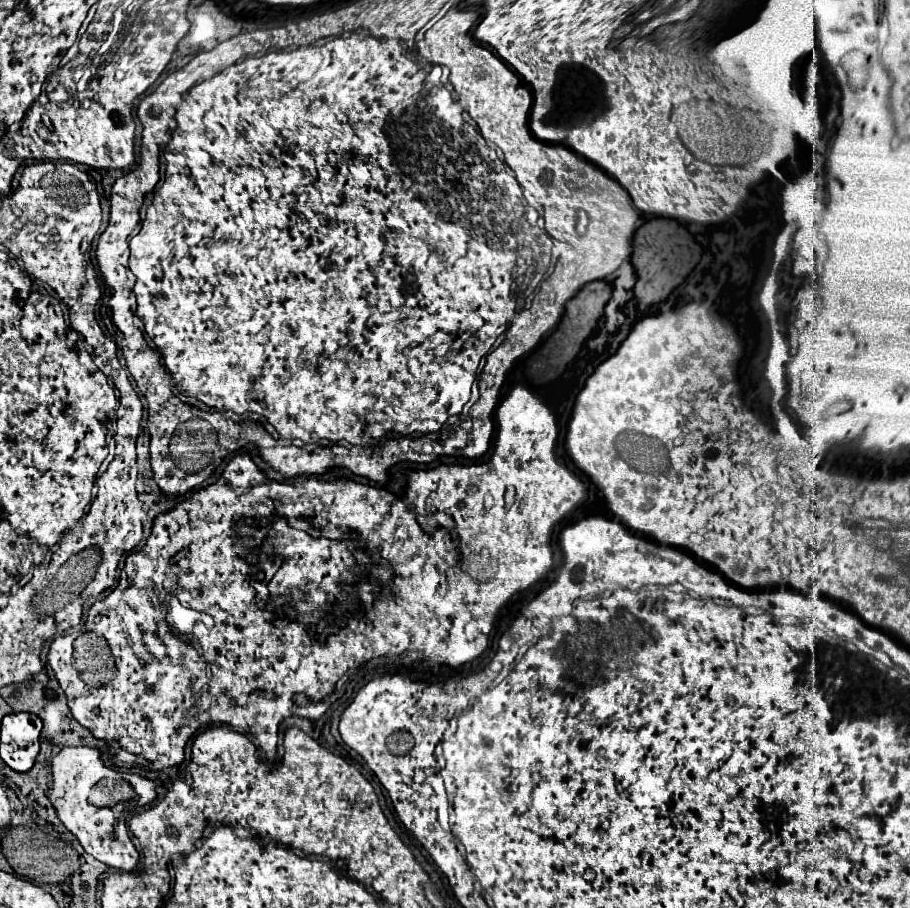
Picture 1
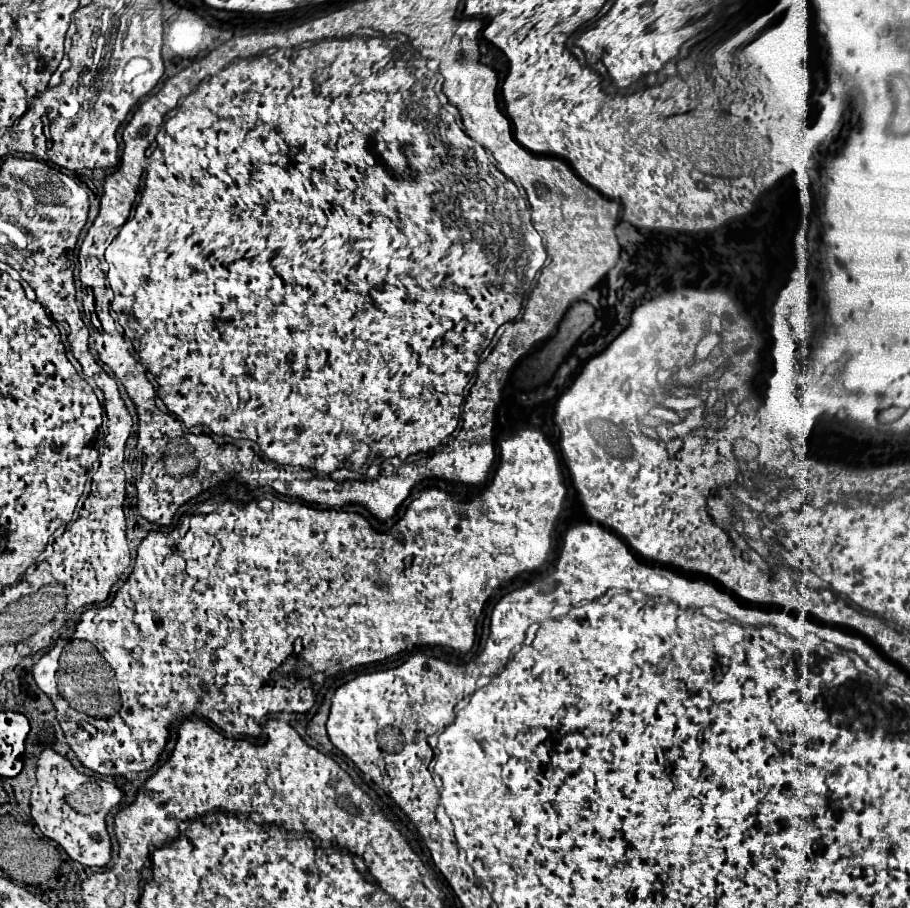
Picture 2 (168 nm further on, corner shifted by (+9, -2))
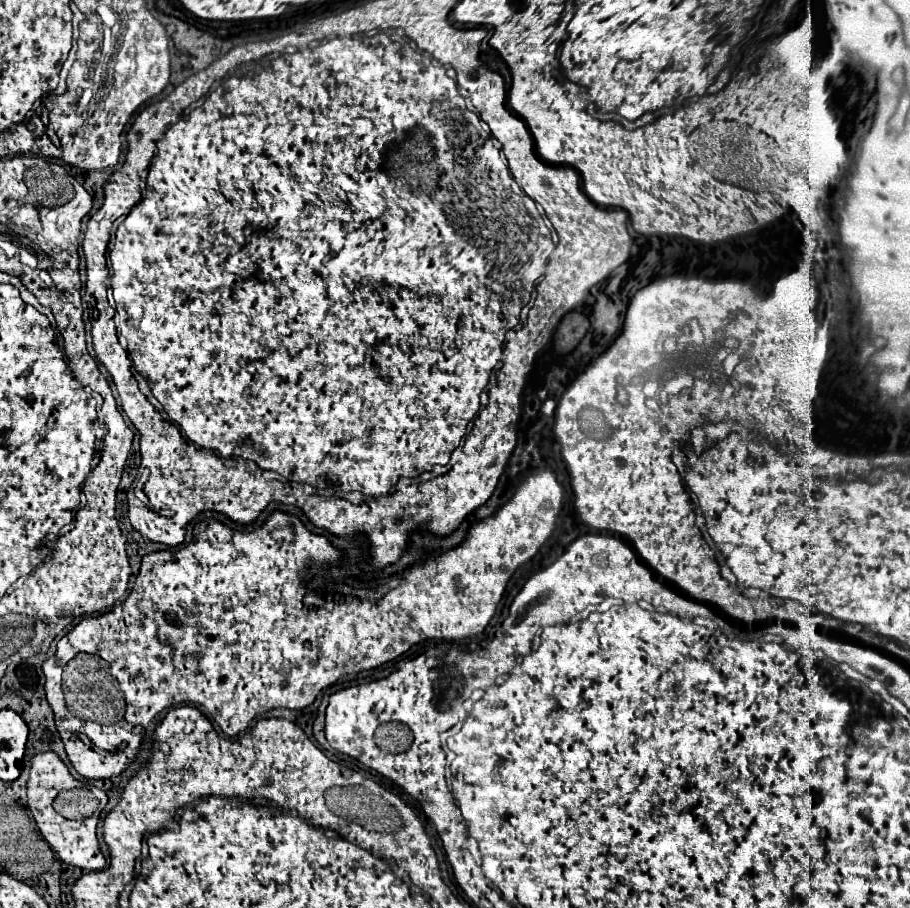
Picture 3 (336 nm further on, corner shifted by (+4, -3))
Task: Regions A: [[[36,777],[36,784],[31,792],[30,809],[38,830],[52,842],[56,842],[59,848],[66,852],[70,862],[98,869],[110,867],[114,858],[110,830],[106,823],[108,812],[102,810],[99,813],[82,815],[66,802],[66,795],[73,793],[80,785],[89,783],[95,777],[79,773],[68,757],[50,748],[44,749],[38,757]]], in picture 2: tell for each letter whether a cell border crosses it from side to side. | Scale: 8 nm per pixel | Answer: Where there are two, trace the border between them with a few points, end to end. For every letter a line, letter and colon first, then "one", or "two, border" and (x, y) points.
A: one

